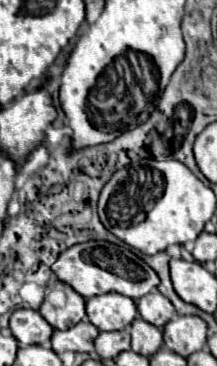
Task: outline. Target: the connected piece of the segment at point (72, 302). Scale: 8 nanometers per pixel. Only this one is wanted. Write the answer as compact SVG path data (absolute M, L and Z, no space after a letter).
M57 282L55 288L67 294L67 304L63 308L53 308L47 300L41 304L39 314L57 330L67 330L85 318L85 298L79 296L71 286Z

